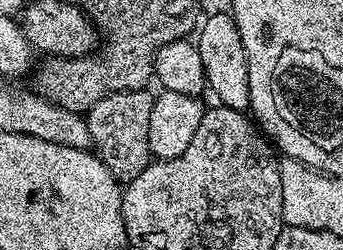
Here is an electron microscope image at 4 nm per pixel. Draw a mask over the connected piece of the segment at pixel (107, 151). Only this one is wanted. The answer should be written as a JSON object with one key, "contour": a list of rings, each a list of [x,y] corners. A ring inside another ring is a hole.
{"contour":[[[143,88],[109,94],[84,115],[88,132],[94,141],[93,149],[108,168],[108,172],[112,172],[112,176],[122,184],[140,176],[140,172],[144,172],[144,168],[152,161],[148,144],[148,120],[152,120],[155,95],[149,94],[150,92],[149,89]]]}

